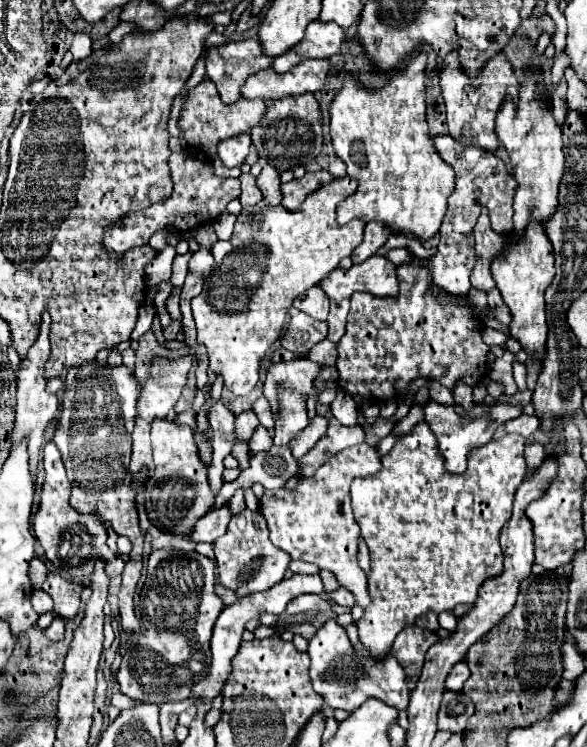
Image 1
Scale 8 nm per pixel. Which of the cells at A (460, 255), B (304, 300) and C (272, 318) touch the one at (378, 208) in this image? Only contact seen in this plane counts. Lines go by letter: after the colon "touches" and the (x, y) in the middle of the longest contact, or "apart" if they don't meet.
A: touches (454, 179)
B: apart
C: touches (345, 198)

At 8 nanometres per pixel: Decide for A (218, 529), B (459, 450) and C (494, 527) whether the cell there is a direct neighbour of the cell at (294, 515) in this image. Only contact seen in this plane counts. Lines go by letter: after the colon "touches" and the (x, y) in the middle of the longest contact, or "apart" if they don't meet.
A: apart
B: apart
C: touches (350, 497)

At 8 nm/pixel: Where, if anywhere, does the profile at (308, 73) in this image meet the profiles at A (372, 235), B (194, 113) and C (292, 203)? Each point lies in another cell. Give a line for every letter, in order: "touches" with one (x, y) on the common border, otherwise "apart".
A: apart
B: touches (253, 98)
C: apart

